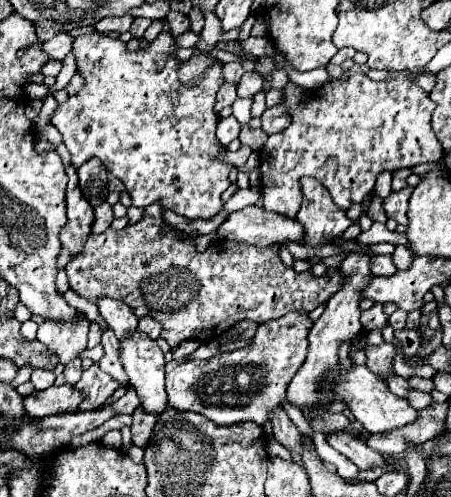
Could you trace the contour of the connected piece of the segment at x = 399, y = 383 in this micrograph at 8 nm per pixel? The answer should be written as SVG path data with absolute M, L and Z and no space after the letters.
M392 376L392 378L388 378L388 380L384 380L386 382L386 386L390 388L390 392L394 392L398 398L406 398L408 396L408 380L406 378L400 378L400 376Z

